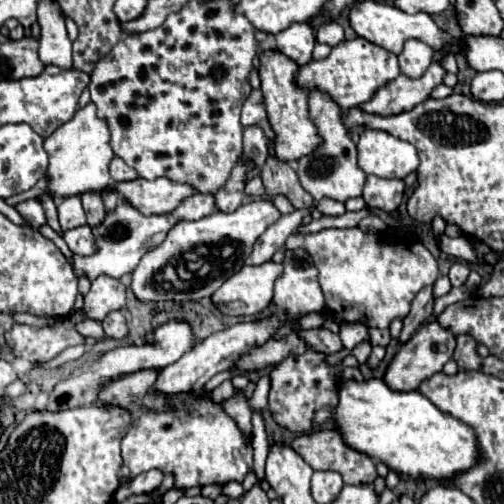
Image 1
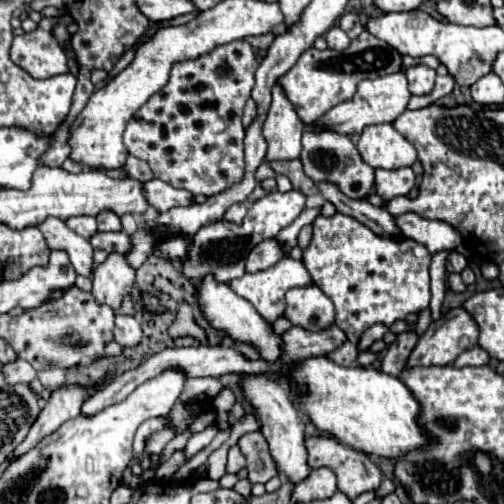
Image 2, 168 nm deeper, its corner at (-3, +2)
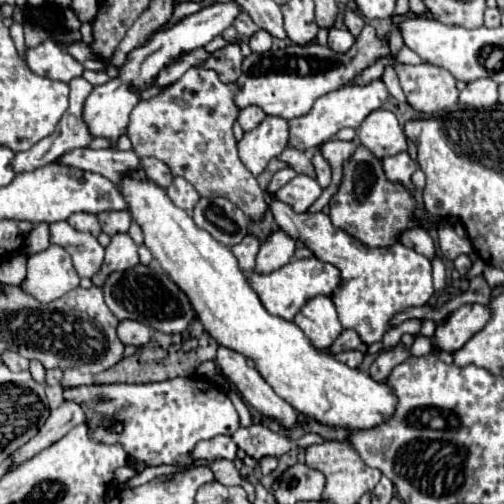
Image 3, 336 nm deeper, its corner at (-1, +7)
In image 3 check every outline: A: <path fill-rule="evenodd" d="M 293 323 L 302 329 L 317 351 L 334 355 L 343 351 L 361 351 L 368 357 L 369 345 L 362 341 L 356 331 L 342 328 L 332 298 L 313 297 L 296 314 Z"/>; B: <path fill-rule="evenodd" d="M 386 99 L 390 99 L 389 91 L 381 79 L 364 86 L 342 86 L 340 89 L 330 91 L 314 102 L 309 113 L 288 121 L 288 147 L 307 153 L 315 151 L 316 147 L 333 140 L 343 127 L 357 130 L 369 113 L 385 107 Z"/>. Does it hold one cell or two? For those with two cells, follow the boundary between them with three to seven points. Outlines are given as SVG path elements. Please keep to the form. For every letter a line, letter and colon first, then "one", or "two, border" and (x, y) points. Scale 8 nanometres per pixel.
A: two, border (345, 330), (331, 344), (331, 353)
B: one

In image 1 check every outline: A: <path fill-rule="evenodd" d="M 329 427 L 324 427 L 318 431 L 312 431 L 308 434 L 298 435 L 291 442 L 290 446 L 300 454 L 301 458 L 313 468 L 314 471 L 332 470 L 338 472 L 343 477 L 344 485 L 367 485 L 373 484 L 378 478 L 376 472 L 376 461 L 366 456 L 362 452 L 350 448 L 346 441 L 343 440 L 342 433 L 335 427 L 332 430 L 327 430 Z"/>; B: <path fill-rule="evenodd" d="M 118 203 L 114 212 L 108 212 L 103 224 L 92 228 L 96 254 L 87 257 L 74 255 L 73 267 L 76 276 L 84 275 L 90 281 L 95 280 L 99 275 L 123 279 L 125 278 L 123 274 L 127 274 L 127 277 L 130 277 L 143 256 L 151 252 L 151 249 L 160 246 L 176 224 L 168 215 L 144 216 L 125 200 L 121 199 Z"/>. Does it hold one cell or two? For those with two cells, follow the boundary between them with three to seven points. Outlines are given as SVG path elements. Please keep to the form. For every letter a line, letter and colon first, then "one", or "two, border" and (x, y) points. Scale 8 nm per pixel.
A: one
B: one

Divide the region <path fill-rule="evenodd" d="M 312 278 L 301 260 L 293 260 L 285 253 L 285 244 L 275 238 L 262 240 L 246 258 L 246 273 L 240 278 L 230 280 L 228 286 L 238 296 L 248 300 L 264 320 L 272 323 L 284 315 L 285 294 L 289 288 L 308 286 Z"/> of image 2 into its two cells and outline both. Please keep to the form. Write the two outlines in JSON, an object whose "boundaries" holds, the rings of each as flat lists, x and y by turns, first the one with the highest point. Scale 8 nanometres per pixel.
{"boundaries":[[[275,238,262,240,246,258,246,272,258,272,275,266,285,253,285,244]],[[284,255,275,266,254,273,246,272,240,278,230,280,228,286,238,296,241,296,244,300,248,300,264,320,272,323,279,316,284,315,286,308,285,294,287,290,289,288,308,286,308,284,312,283,312,278,306,267,303,266,302,261,293,260,290,256]]]}

